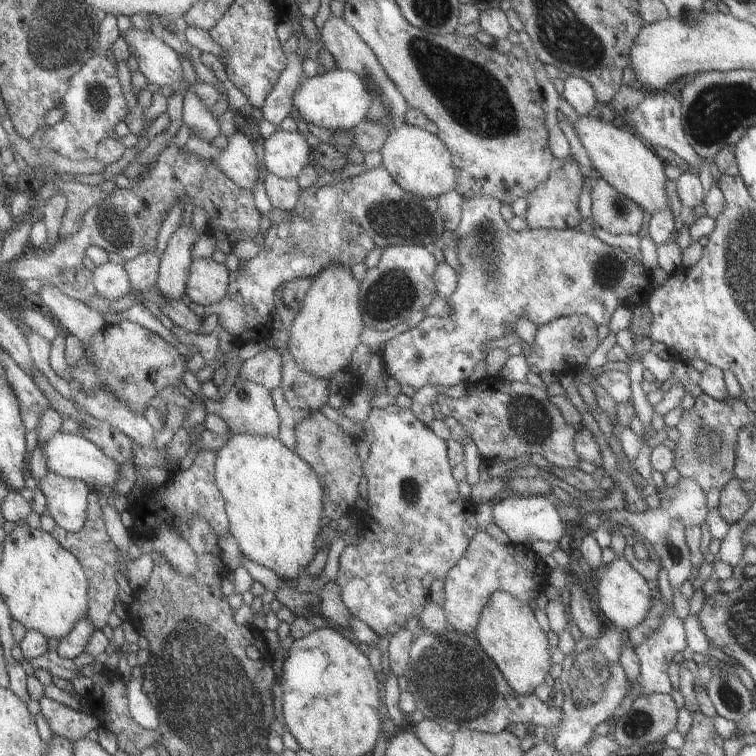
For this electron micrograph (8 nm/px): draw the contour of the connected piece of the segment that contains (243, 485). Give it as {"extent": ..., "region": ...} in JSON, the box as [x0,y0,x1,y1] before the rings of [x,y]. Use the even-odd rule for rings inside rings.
{"extent":[217,433,324,579],"region":[[[234,433],[218,452],[217,480],[230,517],[230,534],[239,544],[243,556],[270,568],[284,579],[294,579],[305,574],[304,569],[317,553],[316,538],[321,533],[321,520],[324,518],[324,491],[318,475],[303,458],[276,437]]]}

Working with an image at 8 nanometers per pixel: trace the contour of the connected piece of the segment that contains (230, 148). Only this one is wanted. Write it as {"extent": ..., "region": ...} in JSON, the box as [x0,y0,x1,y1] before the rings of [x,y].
{"extent":[215,133,260,190],"region":[[[235,133],[227,138],[228,144],[215,157],[217,165],[243,189],[253,190],[260,177],[260,162],[248,136]]]}

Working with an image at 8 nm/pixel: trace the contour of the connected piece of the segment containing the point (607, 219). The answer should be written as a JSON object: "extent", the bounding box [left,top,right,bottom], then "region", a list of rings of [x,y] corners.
{"extent":[591,177,644,234],"region":[[[595,177],[591,191],[592,216],[591,224],[596,225],[612,234],[638,234],[644,224],[644,211],[628,197],[608,184],[602,177]]]}

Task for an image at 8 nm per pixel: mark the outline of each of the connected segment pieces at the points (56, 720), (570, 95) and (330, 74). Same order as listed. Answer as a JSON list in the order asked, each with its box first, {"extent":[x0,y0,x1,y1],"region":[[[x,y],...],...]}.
[{"extent":[40,697,101,741],"region":[[[44,697],[40,706],[41,713],[48,720],[54,736],[60,735],[79,741],[101,725],[99,718],[94,714],[90,716],[80,710],[74,710],[52,698]]]},{"extent":[558,75,598,115],"region":[[[569,75],[566,80],[558,80],[558,87],[560,94],[578,115],[590,115],[598,102],[594,90],[586,79]]]},{"extent":[292,68,371,131],"region":[[[334,68],[310,77],[302,77],[292,93],[293,109],[307,123],[333,131],[350,131],[365,119],[370,108],[371,94],[366,80],[352,71]]]}]

